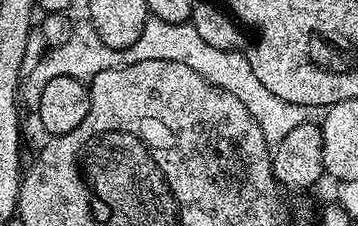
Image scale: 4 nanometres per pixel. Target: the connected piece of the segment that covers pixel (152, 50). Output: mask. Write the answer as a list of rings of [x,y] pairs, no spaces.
[[[149,16],[147,23],[142,27],[142,35],[138,35],[135,43],[125,49],[106,47],[106,43],[102,43],[98,31],[94,31],[91,23],[83,24],[73,24],[70,39],[66,39],[62,47],[48,49],[44,58],[38,63],[38,67],[34,67],[34,71],[23,74],[22,105],[25,110],[28,108],[28,111],[35,111],[42,99],[42,90],[45,89],[46,83],[50,83],[50,79],[69,77],[88,83],[94,75],[98,75],[98,71],[110,71],[114,67],[142,63],[146,59],[166,59],[170,63],[186,63],[190,71],[198,71],[202,79],[234,95],[234,99],[240,99],[246,111],[254,115],[258,127],[262,127],[262,135],[269,146],[275,147],[279,141],[286,139],[286,135],[290,135],[290,131],[294,131],[294,127],[305,124],[305,106],[286,103],[286,99],[278,99],[278,95],[272,94],[267,87],[262,87],[262,82],[254,76],[254,71],[250,71],[250,63],[246,63],[242,54],[229,49],[210,47],[210,43],[206,43],[206,39],[198,35],[198,31],[191,23],[182,25],[166,23],[157,17]]]

